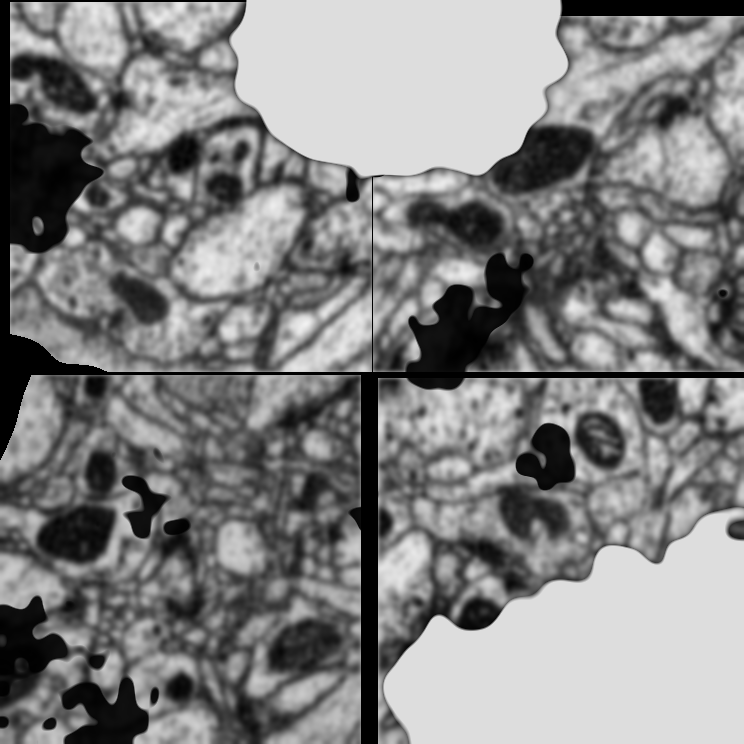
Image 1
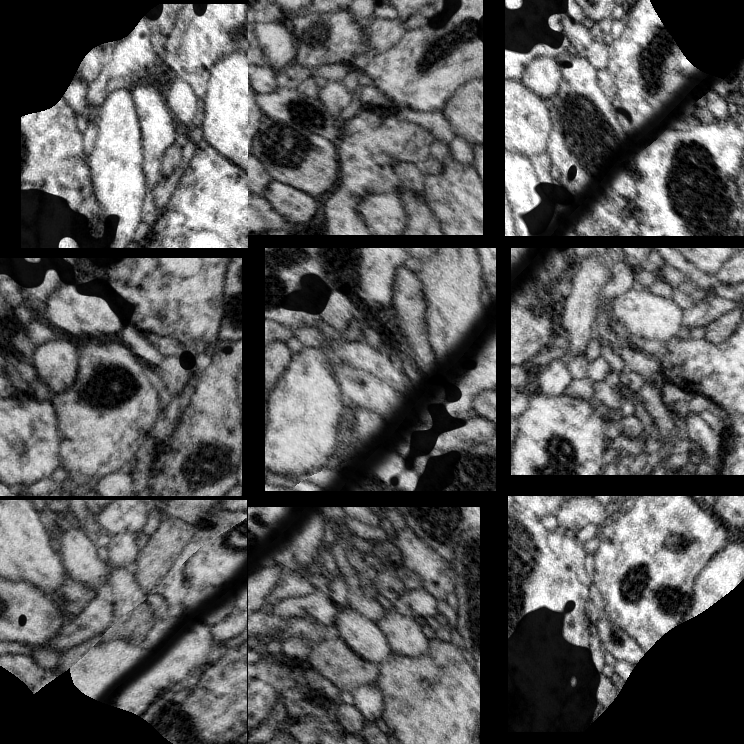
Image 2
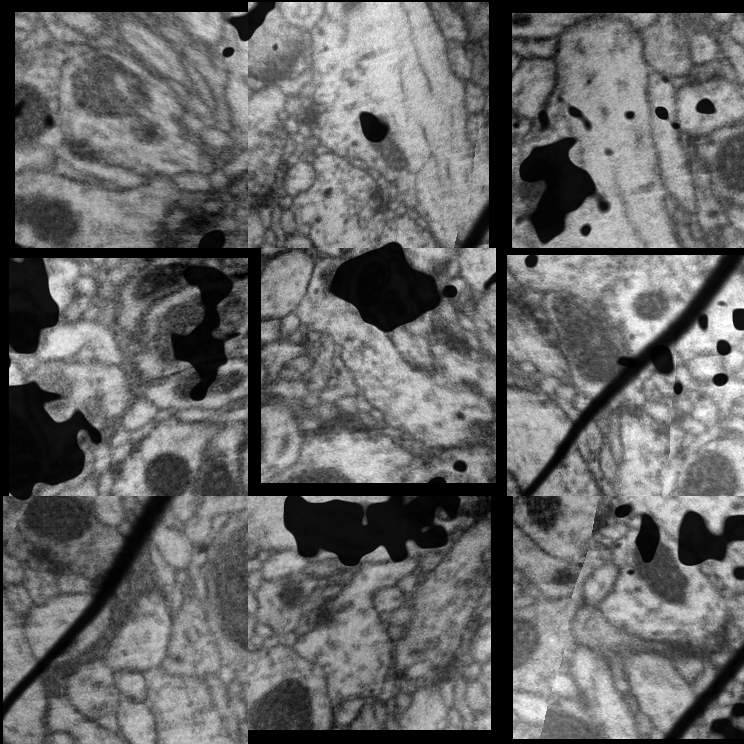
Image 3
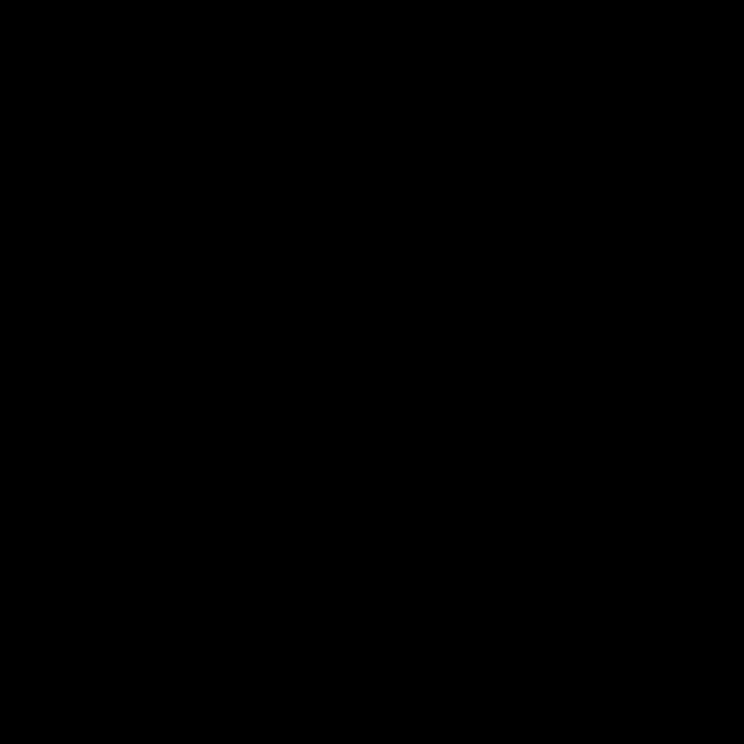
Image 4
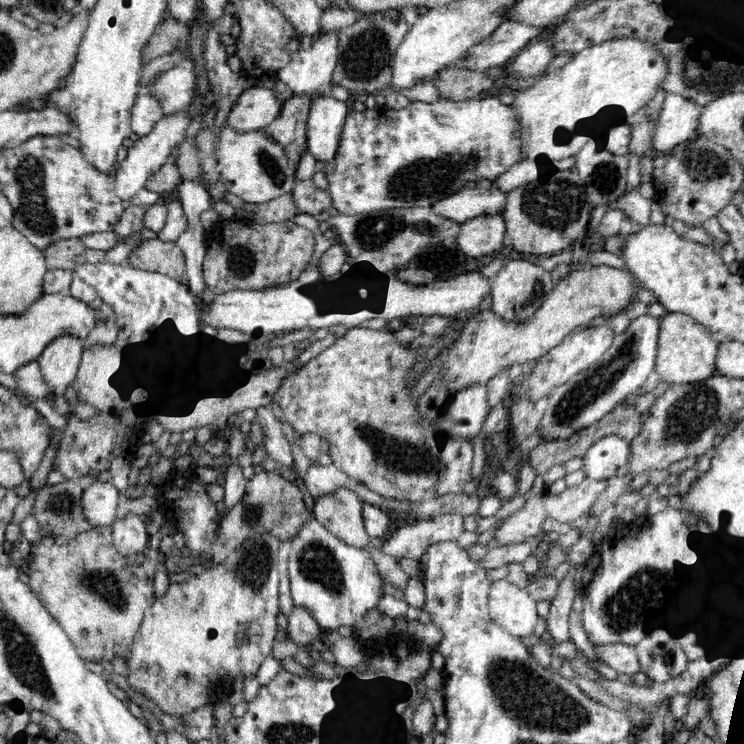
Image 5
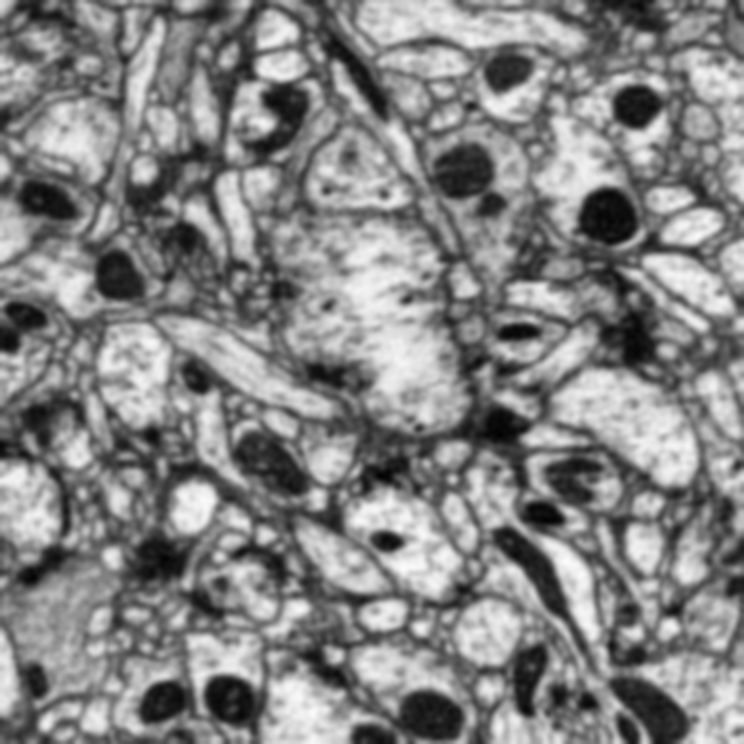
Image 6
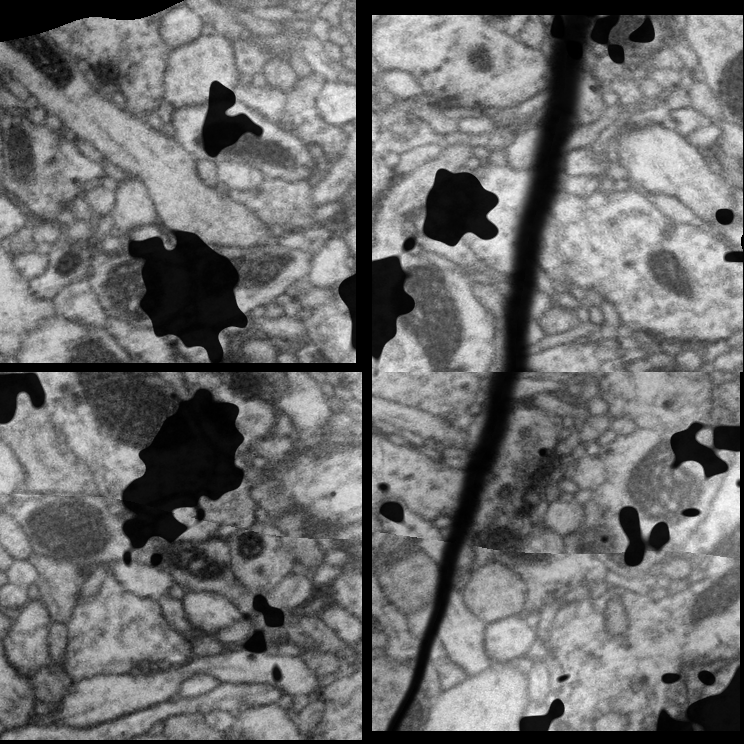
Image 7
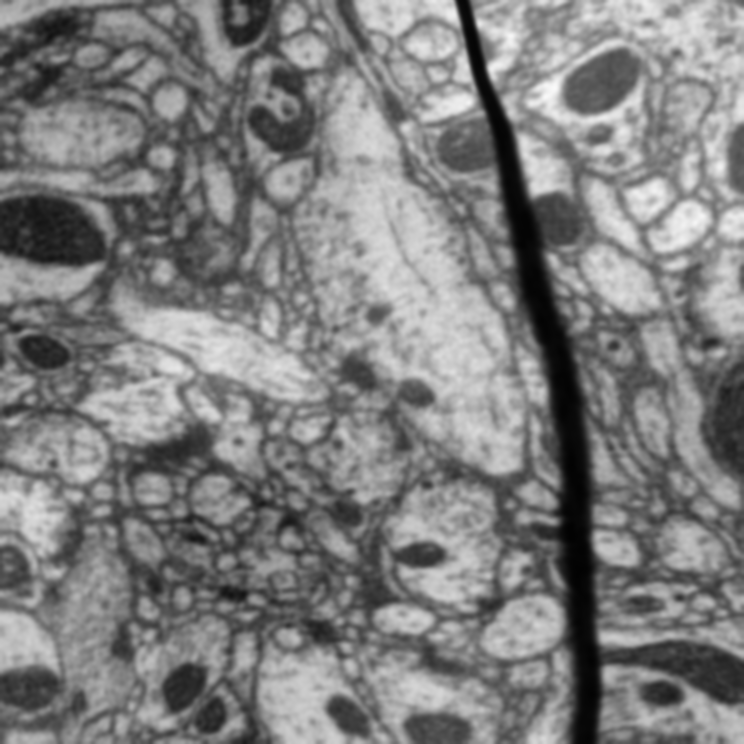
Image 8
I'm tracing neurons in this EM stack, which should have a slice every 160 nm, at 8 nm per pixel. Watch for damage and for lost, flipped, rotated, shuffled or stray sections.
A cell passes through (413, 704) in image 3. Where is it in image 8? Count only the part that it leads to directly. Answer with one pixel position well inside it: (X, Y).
(218, 499)

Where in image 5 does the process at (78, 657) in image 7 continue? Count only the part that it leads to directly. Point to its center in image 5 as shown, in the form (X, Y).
(267, 43)

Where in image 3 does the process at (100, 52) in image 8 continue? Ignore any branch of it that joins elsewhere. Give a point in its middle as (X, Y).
(75, 17)

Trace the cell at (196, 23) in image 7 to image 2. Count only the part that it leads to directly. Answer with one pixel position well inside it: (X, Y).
(540, 78)

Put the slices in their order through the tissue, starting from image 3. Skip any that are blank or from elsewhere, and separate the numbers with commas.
3, 8, 6, 1, 2, 5, 7

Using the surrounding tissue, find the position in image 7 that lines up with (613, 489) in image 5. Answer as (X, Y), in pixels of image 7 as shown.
(376, 112)

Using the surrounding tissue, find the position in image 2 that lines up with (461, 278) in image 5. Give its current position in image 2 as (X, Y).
(368, 269)

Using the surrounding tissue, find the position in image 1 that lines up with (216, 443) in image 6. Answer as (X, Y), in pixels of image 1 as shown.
(322, 595)

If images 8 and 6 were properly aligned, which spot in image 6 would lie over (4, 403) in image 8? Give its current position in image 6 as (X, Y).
(5, 380)

